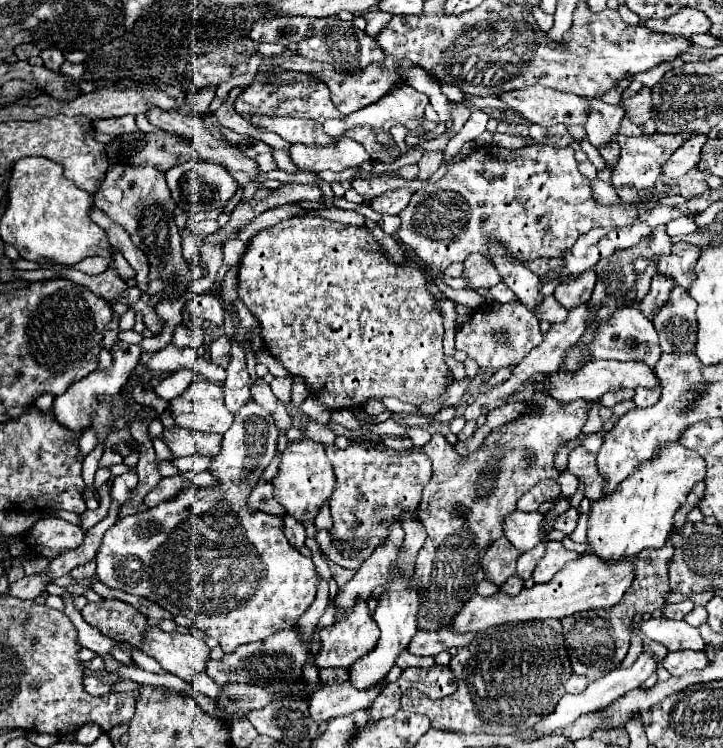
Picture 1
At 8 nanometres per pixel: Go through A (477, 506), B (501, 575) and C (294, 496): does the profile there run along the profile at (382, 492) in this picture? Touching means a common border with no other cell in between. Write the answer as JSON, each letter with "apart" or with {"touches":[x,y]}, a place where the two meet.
{"A":{"touches":[426,483]},"B":"apart","C":{"touches":[333,471]}}

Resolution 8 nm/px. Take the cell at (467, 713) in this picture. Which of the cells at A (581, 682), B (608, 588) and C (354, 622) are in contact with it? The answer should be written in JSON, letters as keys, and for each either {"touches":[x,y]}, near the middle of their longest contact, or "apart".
{"A":{"touches":[565,682]},"B":{"touches":[517,622]},"C":"apart"}

